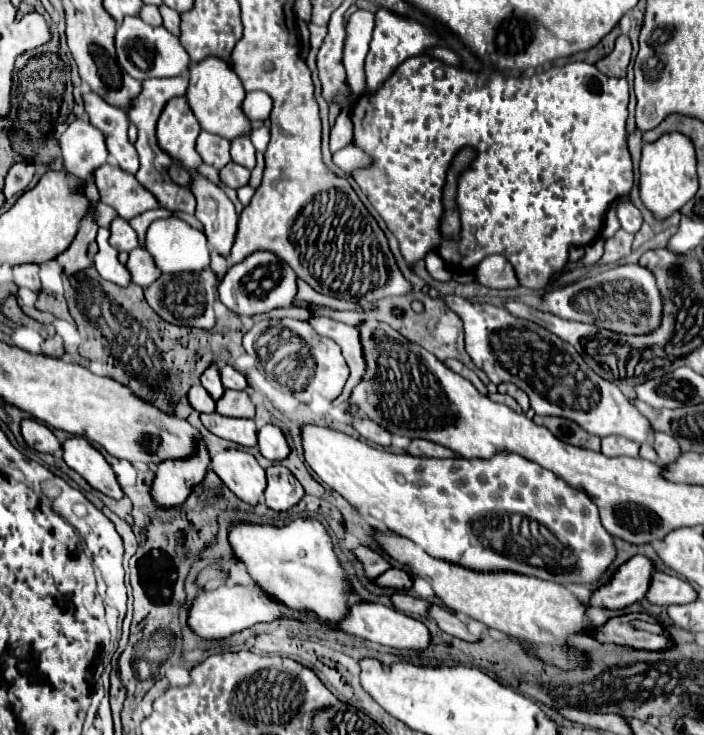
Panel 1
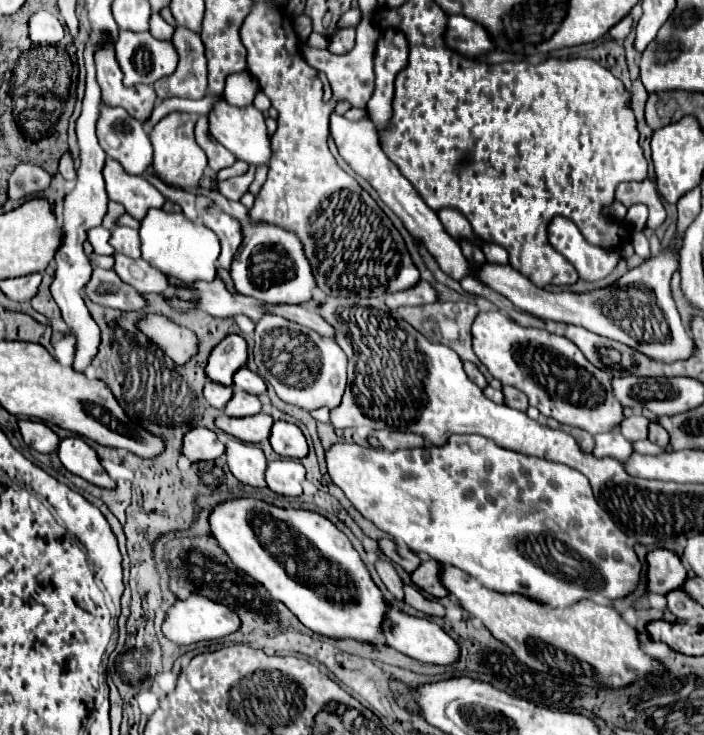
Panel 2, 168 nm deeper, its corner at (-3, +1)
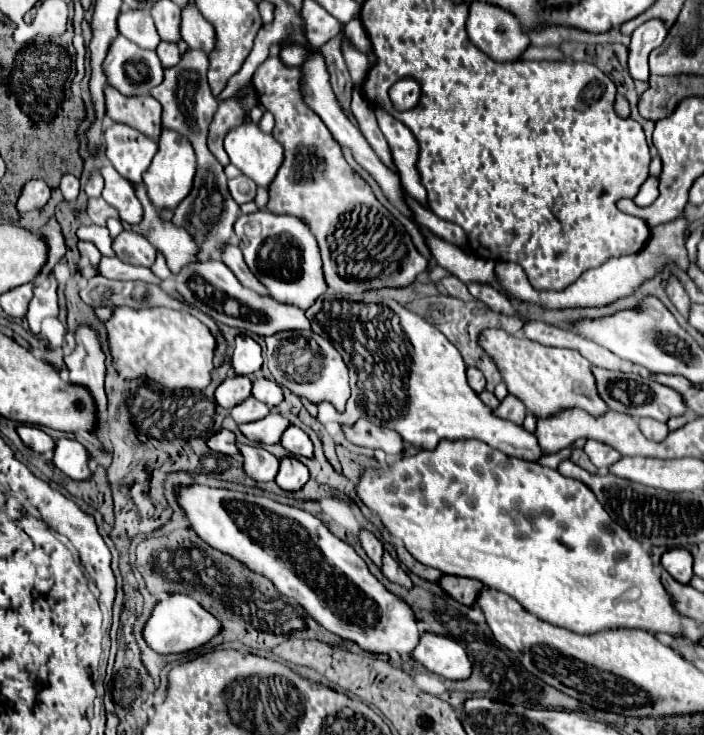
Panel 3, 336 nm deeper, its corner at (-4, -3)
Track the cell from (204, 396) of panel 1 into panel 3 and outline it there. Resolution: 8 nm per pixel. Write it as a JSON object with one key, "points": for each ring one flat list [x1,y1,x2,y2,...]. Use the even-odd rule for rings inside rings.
{"points":[[235,376,227,378,215,392,217,404,231,410,239,402,247,400,251,396,251,378,249,376]]}

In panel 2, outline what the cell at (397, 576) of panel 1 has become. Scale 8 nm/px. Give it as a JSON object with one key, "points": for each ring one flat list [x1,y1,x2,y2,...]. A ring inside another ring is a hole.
{"points":[[428,560,428,562,422,562,418,566,418,570,414,570,410,574,412,582,426,594,434,596,434,598,442,598,446,596,448,592,444,590,444,586,440,584,440,578,438,578,438,572,440,572,440,564,434,562,434,560]]}

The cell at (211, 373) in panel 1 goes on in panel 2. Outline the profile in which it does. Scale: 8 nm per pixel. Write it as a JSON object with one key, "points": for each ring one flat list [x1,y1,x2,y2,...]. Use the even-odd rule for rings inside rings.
{"points":[[238,334,226,336,208,356,206,378,222,386,232,386,232,374,246,362,246,340]]}

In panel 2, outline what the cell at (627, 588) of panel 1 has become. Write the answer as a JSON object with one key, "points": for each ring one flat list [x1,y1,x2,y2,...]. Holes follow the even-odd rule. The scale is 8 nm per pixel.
{"points":[[656,548,648,554,648,570,646,570,646,588,648,592,668,594,676,590,686,580,686,568,680,558,664,548]]}

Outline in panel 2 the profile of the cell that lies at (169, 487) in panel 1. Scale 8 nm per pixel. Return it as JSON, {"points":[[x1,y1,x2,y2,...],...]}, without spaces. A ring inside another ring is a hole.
{"points":[[194,426,194,430,186,432,186,438,182,442,182,456,188,460,202,462,202,460,216,460,218,456,224,454,224,444,218,442,216,434,208,428]]}

